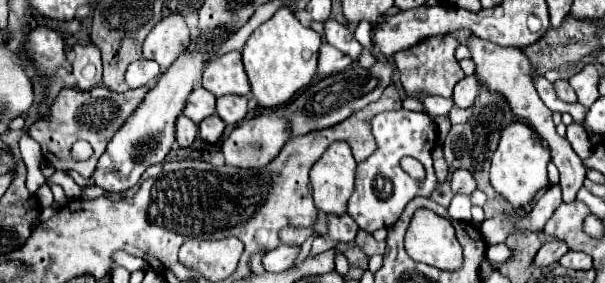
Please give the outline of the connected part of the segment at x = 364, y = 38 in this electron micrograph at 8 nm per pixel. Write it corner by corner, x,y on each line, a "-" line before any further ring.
366,21
360,22
356,27
354,36
358,40
358,42
362,44
364,48
369,49
372,52
373,43
371,41
371,34
370,34
371,27
372,27
371,24

